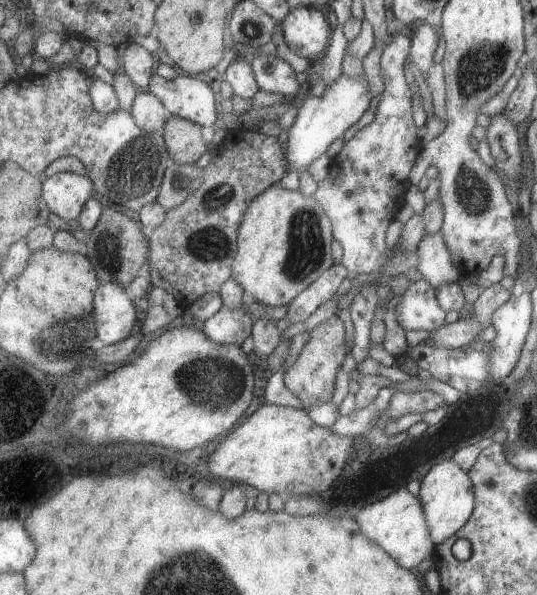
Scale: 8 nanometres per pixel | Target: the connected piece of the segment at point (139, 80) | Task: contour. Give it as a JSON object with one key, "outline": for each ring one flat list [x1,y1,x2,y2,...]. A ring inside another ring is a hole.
{"outline":[[131,44,127,52,126,68,135,83,141,89,149,89,152,79,157,75,155,69,155,54,147,47]]}

